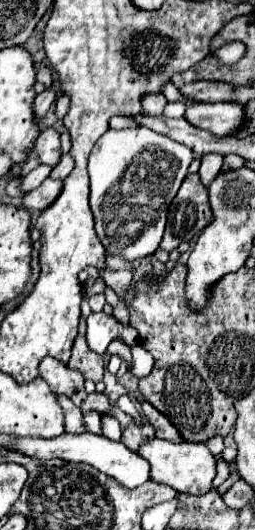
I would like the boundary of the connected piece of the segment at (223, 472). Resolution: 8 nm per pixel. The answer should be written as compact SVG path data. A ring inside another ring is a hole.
M221 457L217 461L217 474L213 482L213 488L217 490L218 486L221 485L229 477L229 464L224 462Z

